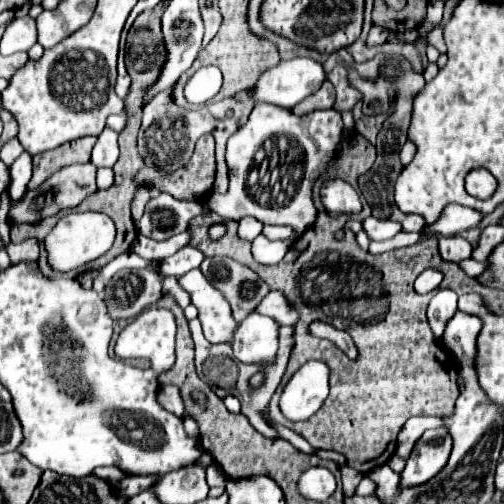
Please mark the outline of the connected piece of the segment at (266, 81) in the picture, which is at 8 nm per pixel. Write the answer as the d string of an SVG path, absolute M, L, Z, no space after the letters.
M293 58L263 72L247 94L255 104L267 102L281 108L293 108L305 96L317 92L323 80L325 72L319 62L311 58Z

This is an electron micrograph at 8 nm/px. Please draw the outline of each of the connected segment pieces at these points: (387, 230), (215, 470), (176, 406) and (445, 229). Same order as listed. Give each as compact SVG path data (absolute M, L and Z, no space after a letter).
M369 216L363 222L363 228L371 240L387 240L387 238L393 238L397 232L401 232L401 224L391 222L391 220L383 222L383 220L377 220L373 216Z
M215 463L209 465L206 469L207 484L212 487L225 487L229 478L223 474L222 470Z
M161 386L161 388L159 388L159 394L157 394L157 400L159 400L159 404L161 404L167 412L173 412L175 416L183 416L185 408L183 408L183 400L181 400L181 396L179 396L179 388Z
M447 204L445 212L437 218L437 224L425 224L421 234L441 234L441 236L453 236L463 230L469 230L477 226L481 220L481 214L473 208L465 208L461 204Z

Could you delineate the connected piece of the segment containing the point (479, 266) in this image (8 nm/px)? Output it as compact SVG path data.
M467 258L467 260L461 260L459 266L461 266L461 270L467 272L467 276L475 278L475 276L479 276L479 274L485 270L487 262L477 262L477 260L473 260L473 258Z

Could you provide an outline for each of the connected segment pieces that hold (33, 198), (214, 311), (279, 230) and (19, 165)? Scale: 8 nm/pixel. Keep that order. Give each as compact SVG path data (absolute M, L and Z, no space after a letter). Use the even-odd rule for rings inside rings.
M73 164L73 166L61 168L49 180L45 180L37 190L25 192L25 196L9 208L7 220L11 224L31 224L31 222L39 222L47 216L55 216L61 210L79 206L97 188L95 186L95 170L97 168L93 164Z
M199 268L189 270L177 280L179 280L179 286L185 292L189 292L191 304L199 310L197 318L203 326L205 338L211 344L231 342L237 324L231 318L231 308L229 308L229 302L223 298L223 294L205 280Z
M263 226L263 236L269 240L287 240L297 238L297 234L289 226Z
M23 152L9 166L9 176L11 176L11 184L9 184L11 202L17 202L23 196L23 192L27 190L27 182L31 180L31 156L27 152Z

